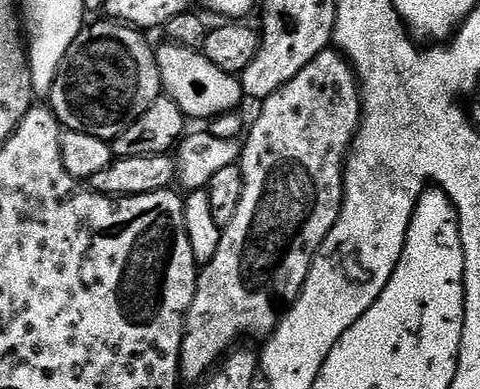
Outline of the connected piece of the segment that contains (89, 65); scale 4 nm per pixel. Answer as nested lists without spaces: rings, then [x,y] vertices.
[[[113,18],[98,19],[102,20],[87,23],[72,42],[52,85],[52,104],[63,117],[79,120],[83,129],[107,134],[127,128],[164,89],[158,54],[155,45],[146,41],[147,33]]]

